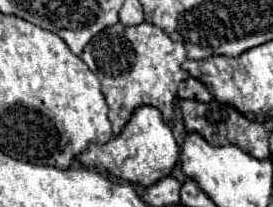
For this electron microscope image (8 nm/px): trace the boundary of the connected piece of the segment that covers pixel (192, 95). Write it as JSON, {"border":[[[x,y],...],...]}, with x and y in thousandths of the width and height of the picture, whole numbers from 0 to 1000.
{"border":[[[692,372],[678,382],[663,411],[656,411],[656,440],[648,440],[648,469],[656,478],[714,478],[714,488],[773,488],[780,459],[773,440],[714,372]]]}

